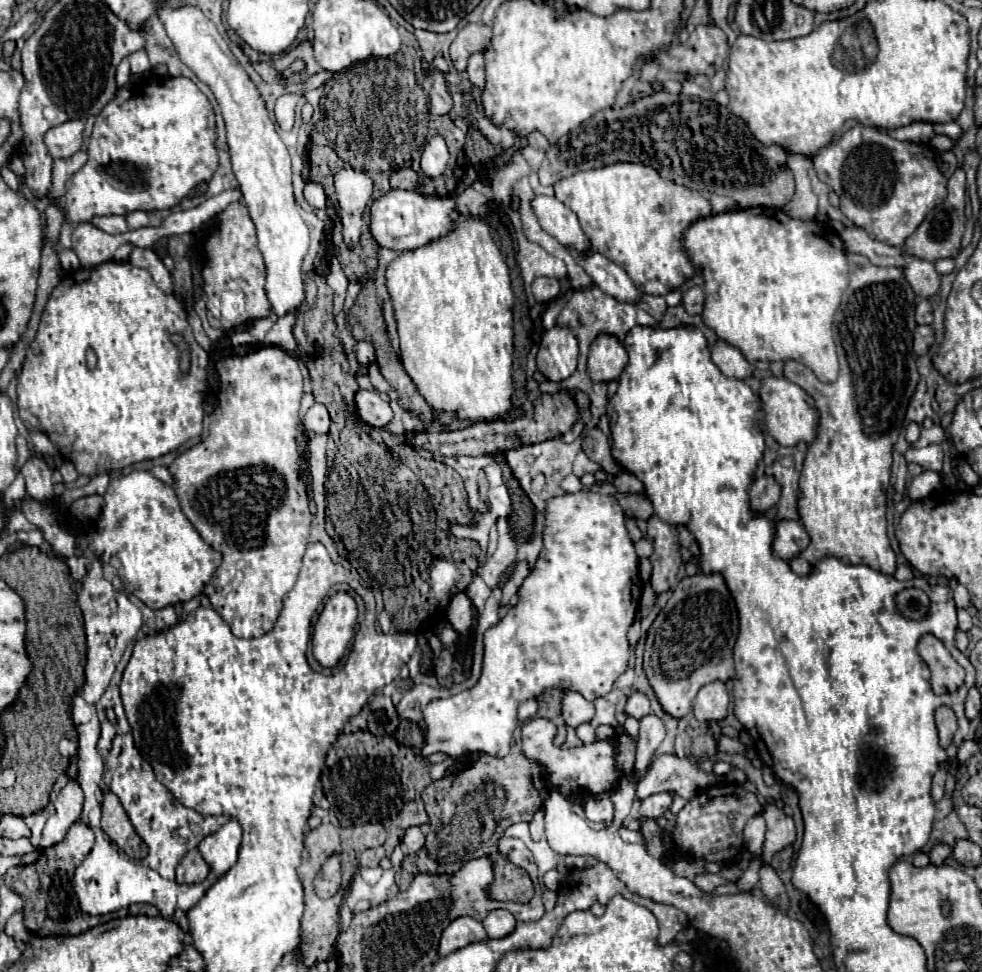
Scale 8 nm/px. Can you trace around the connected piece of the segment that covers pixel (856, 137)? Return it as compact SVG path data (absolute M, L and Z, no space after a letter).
M856 124L838 142L832 142L814 154L814 170L818 178L828 184L840 196L842 214L856 226L864 228L870 238L880 240L888 246L900 248L904 240L920 226L926 214L944 202L946 198L946 178L938 170L934 152L928 146L918 146L914 142L898 142L876 128Z

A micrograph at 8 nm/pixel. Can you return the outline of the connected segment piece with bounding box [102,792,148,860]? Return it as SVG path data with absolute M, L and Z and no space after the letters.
M112 792L104 794L104 802L102 802L102 830L130 858L134 858L134 860L146 858L148 846L136 834L136 830L134 830L130 818L126 816L120 800Z

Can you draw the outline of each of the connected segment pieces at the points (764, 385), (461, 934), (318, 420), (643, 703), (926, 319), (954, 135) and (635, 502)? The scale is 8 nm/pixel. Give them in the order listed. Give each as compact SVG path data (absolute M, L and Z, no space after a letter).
M764 378L760 382L758 390L762 410L764 410L764 424L768 434L782 446L794 446L798 442L812 442L816 438L816 426L818 426L818 412L814 408L814 400L794 382L786 378Z
M460 916L442 932L440 956L460 950L472 942L484 942L484 938L488 938L488 934L486 934L482 922L468 918L468 916Z
M314 404L304 416L304 428L314 434L328 434L328 426L330 426L330 416L326 412L326 406Z
M632 692L628 702L626 702L626 714L634 716L634 718L642 718L648 714L648 710L650 710L648 696L642 692Z
M920 300L918 306L916 306L916 322L918 324L930 324L934 320L934 314L932 314L932 306L928 300Z
M948 122L948 124L934 124L934 132L936 132L936 134L946 134L946 136L950 136L952 140L958 140L960 134L962 134L962 130L958 128L956 122Z
M616 492L614 498L616 498L616 502L620 502L620 506L626 510L626 516L628 516L628 518L648 520L648 518L654 514L652 502L650 502L644 494L622 494L622 492Z

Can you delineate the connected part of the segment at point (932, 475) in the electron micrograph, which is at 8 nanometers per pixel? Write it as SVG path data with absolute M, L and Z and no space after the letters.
M922 472L908 486L908 496L912 502L920 502L920 500L928 498L940 486L942 486L942 480L940 480L938 472Z

